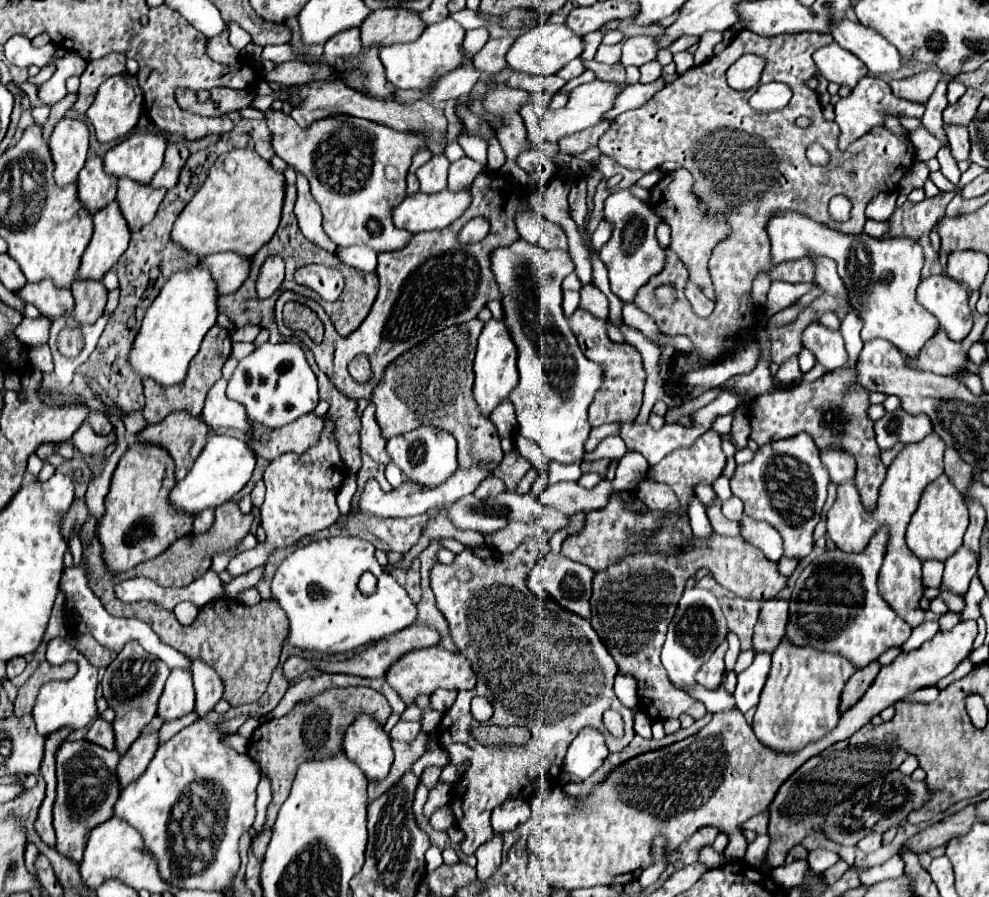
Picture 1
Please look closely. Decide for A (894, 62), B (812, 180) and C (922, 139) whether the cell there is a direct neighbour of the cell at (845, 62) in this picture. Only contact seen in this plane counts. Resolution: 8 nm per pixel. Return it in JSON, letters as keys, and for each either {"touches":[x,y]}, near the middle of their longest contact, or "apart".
{"A":{"touches":[852,53]},"B":{"touches":[814,53]},"C":"apart"}

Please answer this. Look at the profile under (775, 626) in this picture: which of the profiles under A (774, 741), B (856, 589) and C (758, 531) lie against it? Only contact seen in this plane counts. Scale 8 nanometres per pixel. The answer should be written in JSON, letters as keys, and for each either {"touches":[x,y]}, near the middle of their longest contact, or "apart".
{"A":{"touches":[778,644]},"B":{"touches":[787,618]},"C":"apart"}

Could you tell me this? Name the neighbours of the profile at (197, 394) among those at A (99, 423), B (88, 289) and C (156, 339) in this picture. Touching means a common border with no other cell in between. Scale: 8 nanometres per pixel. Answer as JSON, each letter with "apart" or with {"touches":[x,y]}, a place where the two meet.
{"A":"apart","B":"apart","C":{"touches":[187,368]}}

